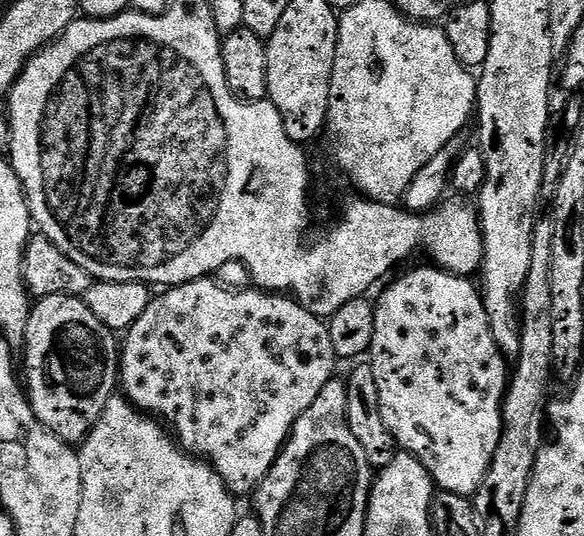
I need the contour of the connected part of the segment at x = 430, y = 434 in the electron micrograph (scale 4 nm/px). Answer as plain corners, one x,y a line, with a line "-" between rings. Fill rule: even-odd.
435,265
427,266
420,267
417,271
406,272
401,279
393,278
387,284
389,287
385,289
384,296
380,300
378,298
375,300
376,316
370,366
374,373
374,381
378,381
378,401
382,409
382,421
386,421
386,429
390,429
399,450
420,459
424,468
432,474
433,484
441,492
472,497
475,496
479,483
484,480
492,454
500,444
500,434
504,432
504,395
510,382
510,367
509,364
508,367
504,364
507,363
506,356
500,352
498,345
494,345
494,333
490,333
490,321
486,317
484,296
479,286
471,278
452,275
448,271
441,271

